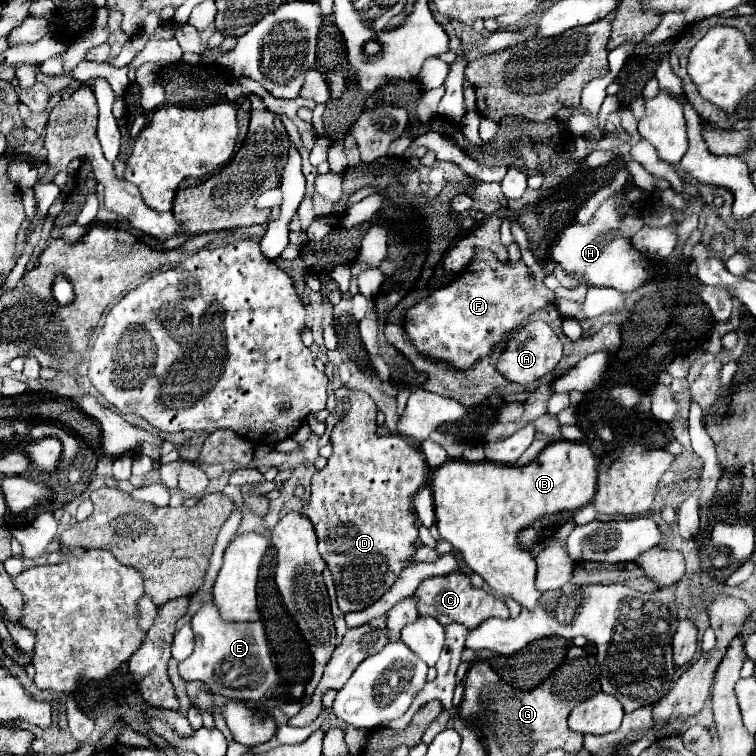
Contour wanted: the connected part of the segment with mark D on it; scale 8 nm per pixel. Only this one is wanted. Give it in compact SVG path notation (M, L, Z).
M349 392L349 410L341 416L341 420L335 424L333 432L331 432L331 444L333 444L333 454L329 456L327 460L327 466L323 470L317 470L313 474L313 480L311 480L311 496L309 500L305 502L301 514L305 518L311 520L313 528L315 528L315 534L317 534L317 540L319 540L319 554L323 556L327 568L331 570L331 576L333 576L333 582L335 582L335 588L337 588L337 602L339 602L339 608L343 612L355 612L355 610L363 610L367 606L371 606L383 592L387 592L387 588L395 582L395 578L401 574L403 568L409 566L413 554L415 554L415 542L417 542L417 526L415 526L415 516L413 516L413 508L411 508L411 496L425 484L425 462L424 454L414 445L412 445L403 436L377 436L375 432L375 416L377 416L377 408L375 408L375 402L369 398L369 394L365 392Z

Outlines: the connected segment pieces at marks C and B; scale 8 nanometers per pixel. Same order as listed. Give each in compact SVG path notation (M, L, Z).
M453 572L449 576L433 576L427 578L419 584L419 588L415 590L415 600L417 600L417 612L419 616L433 616L439 624L449 626L453 622L471 628L477 628L483 620L487 618L509 618L509 610L505 606L505 602L485 590L473 588L469 582L467 574L461 572Z
M559 440L547 444L531 464L521 468L495 462L473 464L465 460L449 460L435 470L431 488L435 496L435 514L441 538L451 542L463 554L465 564L475 574L479 574L495 592L513 596L523 608L533 610L541 596L541 592L535 588L535 558L529 554L529 550L523 550L519 546L517 536L541 516L587 506L593 500L597 488L597 460L585 444Z

